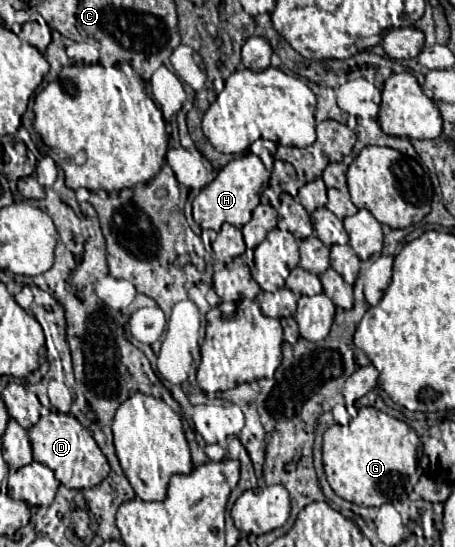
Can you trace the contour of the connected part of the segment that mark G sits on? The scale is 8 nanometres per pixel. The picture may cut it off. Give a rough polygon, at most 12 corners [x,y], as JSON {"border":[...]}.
{"border":[[374,407],[326,429],[338,497],[380,507],[422,475],[420,437]]}

